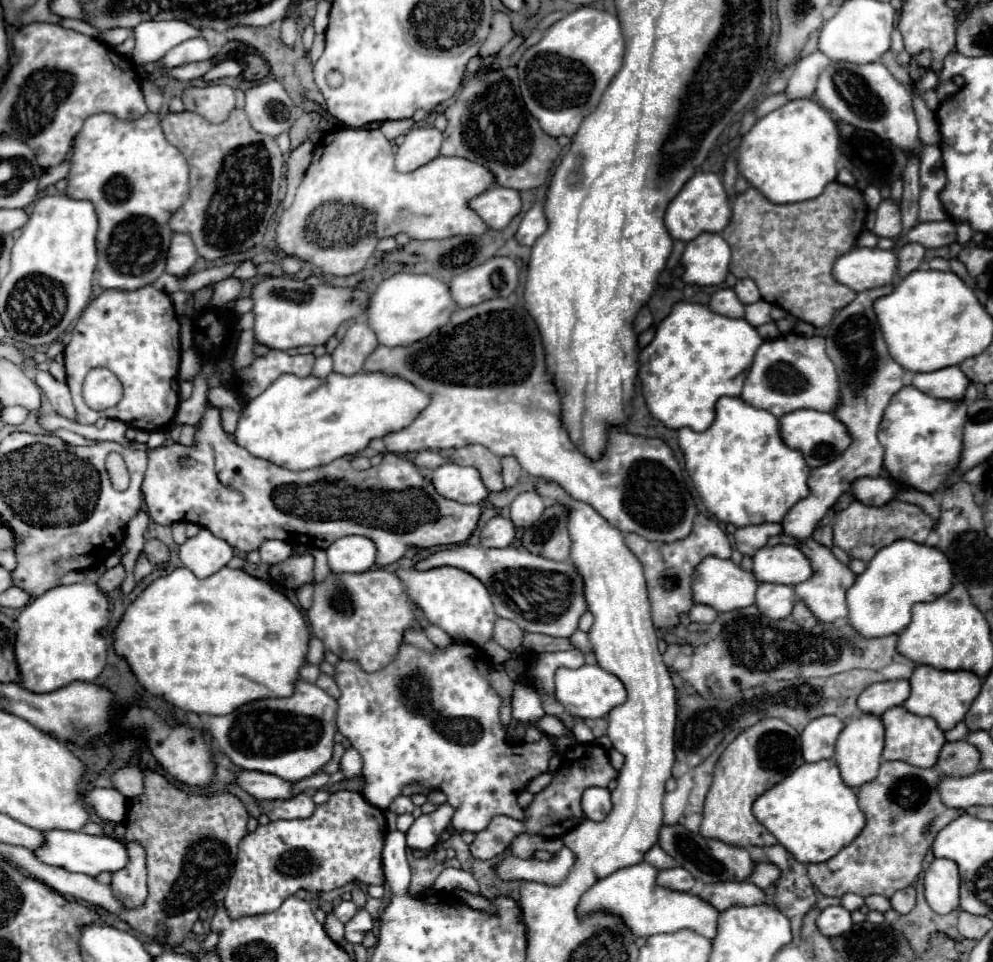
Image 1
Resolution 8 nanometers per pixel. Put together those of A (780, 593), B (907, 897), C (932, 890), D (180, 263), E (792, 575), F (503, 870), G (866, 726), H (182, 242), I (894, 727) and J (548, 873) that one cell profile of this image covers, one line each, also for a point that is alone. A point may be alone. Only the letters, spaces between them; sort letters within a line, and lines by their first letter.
A
B
C
D H
E
F J
G
I

